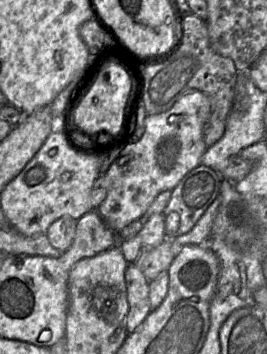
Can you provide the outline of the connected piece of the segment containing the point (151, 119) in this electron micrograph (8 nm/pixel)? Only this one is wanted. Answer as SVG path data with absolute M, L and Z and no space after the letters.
M194 91L183 95L168 111L146 116L141 139L127 145L105 174L107 195L96 210L113 232L142 217L158 194L171 191L188 172L200 165L208 148L203 130L210 115L208 97Z

